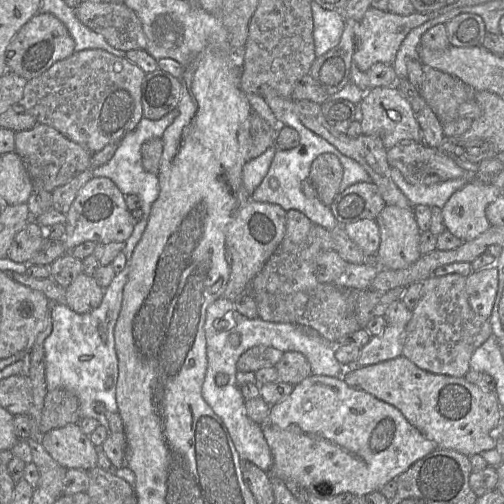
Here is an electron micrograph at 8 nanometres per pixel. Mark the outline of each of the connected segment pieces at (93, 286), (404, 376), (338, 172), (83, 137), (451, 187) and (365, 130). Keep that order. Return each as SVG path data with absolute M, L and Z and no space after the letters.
M79 274L66 288L65 304L78 314L85 314L98 308L104 297L102 288L93 276Z
M402 354L394 359L363 366L355 370L345 370L342 375L345 383L359 388L375 398L398 409L407 421L427 439L436 443L437 448L455 450L468 457L495 449L495 431L503 419L502 407L495 392L485 392L464 377L433 374L417 367Z
M323 153L312 162L309 179L324 205L330 206L337 196L342 177L343 167L336 155Z
M87 49L54 63L42 75L28 81L19 104L32 114L39 124L56 129L94 154L108 144L121 142L142 119L141 97L145 75L142 69L126 58L115 56L102 49Z
M390 168L391 178L412 206L426 205L443 208L456 191L468 181L467 178L447 180L432 185L413 185L407 182L397 168Z
M395 86L370 88L357 106L362 134L378 136L386 149L404 141L421 141L422 130L407 99Z

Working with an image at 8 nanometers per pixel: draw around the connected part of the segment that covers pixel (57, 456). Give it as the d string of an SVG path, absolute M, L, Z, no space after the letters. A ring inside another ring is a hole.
M78 423L50 430L43 434L44 449L61 466L67 469L88 471L97 466L98 448Z

